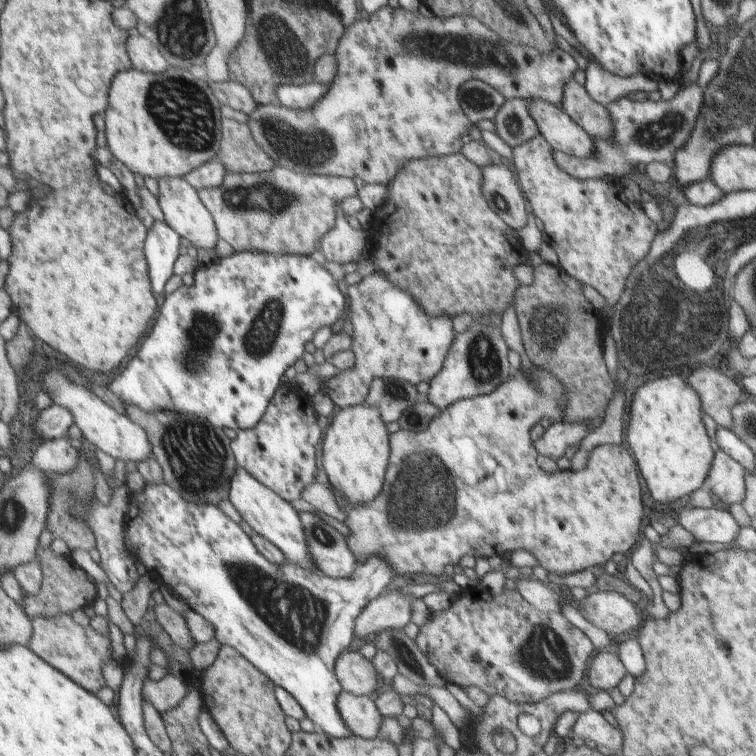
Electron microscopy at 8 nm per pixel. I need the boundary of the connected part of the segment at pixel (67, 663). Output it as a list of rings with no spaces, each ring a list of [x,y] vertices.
[[[59,613],[54,617],[45,615],[32,619],[32,632],[29,647],[35,654],[43,657],[56,669],[63,671],[71,680],[83,685],[89,692],[97,694],[108,685],[104,675],[104,664],[113,661],[111,638],[105,633],[98,632],[93,626],[81,626],[73,620],[71,613]]]

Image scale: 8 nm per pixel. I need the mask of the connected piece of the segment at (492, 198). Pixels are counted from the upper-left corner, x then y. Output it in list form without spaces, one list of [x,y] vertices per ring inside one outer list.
[[[507,165],[479,167],[482,172],[482,195],[489,208],[510,228],[519,230],[526,225],[525,198]]]

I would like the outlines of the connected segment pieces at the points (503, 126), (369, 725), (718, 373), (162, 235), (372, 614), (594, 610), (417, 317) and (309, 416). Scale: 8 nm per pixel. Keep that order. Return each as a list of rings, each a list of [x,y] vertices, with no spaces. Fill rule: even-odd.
[[[506,100],[493,117],[494,133],[509,146],[519,146],[538,134],[538,127],[526,109],[526,100]]]
[[[340,690],[337,707],[351,735],[365,740],[376,738],[382,718],[374,705],[373,696],[354,695]]]
[[[694,366],[687,377],[687,384],[697,393],[703,412],[716,426],[729,428],[732,425],[730,408],[737,402],[741,388],[719,366]]]
[[[155,219],[148,228],[147,256],[151,266],[151,280],[159,302],[163,302],[165,293],[162,288],[172,275],[172,266],[179,256],[179,235],[167,226],[167,221]]]
[[[399,589],[371,599],[354,622],[354,636],[371,640],[382,630],[403,629],[411,616],[414,596],[405,596]]]
[[[613,591],[588,594],[574,602],[574,607],[587,622],[612,638],[639,629],[644,618],[637,606]]]
[[[375,270],[363,277],[357,284],[347,287],[348,318],[352,326],[350,348],[354,361],[351,368],[340,370],[335,376],[322,382],[321,392],[327,394],[332,404],[339,408],[361,404],[375,379],[393,379],[410,382],[429,382],[432,376],[441,368],[443,357],[452,343],[454,334],[451,328],[451,318],[448,315],[428,317],[405,291],[394,287],[381,273]]]
[[[286,383],[275,389],[263,416],[253,428],[236,431],[235,438],[231,440],[231,448],[237,467],[244,468],[251,476],[289,502],[294,498],[300,498],[302,488],[314,482],[313,475],[317,470],[315,468],[315,446],[321,439],[322,432],[317,427],[317,414],[311,403],[311,397]]]

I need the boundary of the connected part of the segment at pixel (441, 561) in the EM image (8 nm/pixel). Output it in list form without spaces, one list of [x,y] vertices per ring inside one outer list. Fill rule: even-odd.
[[[533,366],[534,372],[533,372],[533,382],[535,384],[529,384],[523,376],[521,376],[519,370],[511,371],[511,376],[504,382],[501,383],[496,389],[493,389],[489,394],[486,395],[479,395],[473,398],[468,399],[459,399],[457,402],[454,402],[453,404],[450,404],[447,408],[444,408],[442,411],[440,411],[440,415],[438,417],[435,417],[430,420],[430,423],[428,424],[428,427],[425,430],[422,430],[421,432],[409,432],[409,430],[403,430],[398,429],[397,431],[391,433],[390,441],[391,441],[391,448],[390,448],[390,464],[388,467],[388,470],[385,472],[385,482],[382,484],[381,491],[378,492],[378,495],[369,502],[366,503],[357,503],[356,505],[352,505],[351,503],[348,503],[344,496],[341,493],[338,493],[333,487],[329,486],[329,484],[325,484],[324,486],[328,488],[331,492],[331,494],[334,495],[334,498],[336,500],[338,509],[343,512],[343,516],[345,516],[344,524],[349,529],[349,534],[344,536],[345,544],[347,545],[347,548],[350,549],[352,552],[352,555],[354,556],[354,560],[357,562],[355,566],[359,566],[359,564],[363,563],[368,557],[382,557],[384,561],[386,561],[386,564],[392,568],[392,571],[397,574],[417,574],[417,572],[423,572],[423,574],[429,574],[429,576],[438,576],[443,578],[443,568],[447,566],[447,564],[451,564],[452,566],[457,566],[459,564],[459,560],[463,560],[463,556],[473,556],[475,558],[483,557],[483,558],[490,558],[490,557],[501,557],[504,552],[509,552],[514,555],[517,555],[518,553],[521,553],[522,551],[527,550],[529,554],[531,554],[532,557],[532,563],[536,563],[542,566],[548,574],[558,574],[558,575],[564,575],[570,572],[575,572],[578,570],[583,569],[591,569],[592,566],[599,566],[599,564],[603,565],[607,560],[613,556],[613,554],[622,554],[627,555],[629,553],[629,550],[631,550],[634,543],[639,540],[639,537],[641,536],[641,530],[643,529],[643,525],[645,522],[643,522],[643,510],[641,510],[641,490],[639,490],[638,484],[637,484],[637,474],[635,473],[635,463],[634,460],[631,459],[631,456],[629,455],[629,452],[623,448],[623,446],[615,445],[615,444],[608,444],[605,442],[605,444],[599,444],[595,446],[594,448],[589,451],[586,466],[583,467],[580,470],[566,470],[566,471],[554,471],[553,473],[546,473],[545,471],[542,471],[537,467],[535,458],[537,456],[537,452],[535,448],[533,448],[532,440],[529,436],[529,429],[539,421],[539,418],[542,416],[545,416],[545,418],[548,418],[549,422],[560,422],[560,416],[561,416],[561,406],[565,405],[565,402],[563,400],[563,389],[560,385],[560,382],[554,378],[549,372],[545,371],[544,369],[537,369],[535,366]]]

